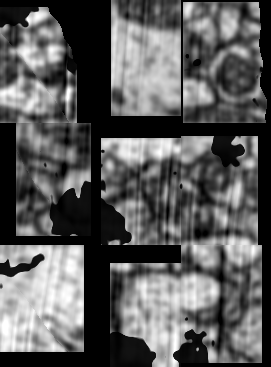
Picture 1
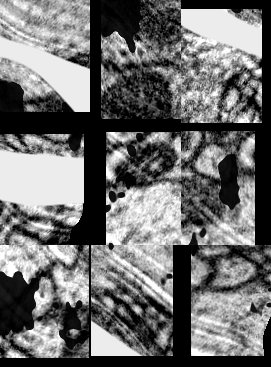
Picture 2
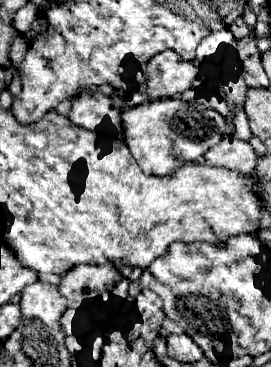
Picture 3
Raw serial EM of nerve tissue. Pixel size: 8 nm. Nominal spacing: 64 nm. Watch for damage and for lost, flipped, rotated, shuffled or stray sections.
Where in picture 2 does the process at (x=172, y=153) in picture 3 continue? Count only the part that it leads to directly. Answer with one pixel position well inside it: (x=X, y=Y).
(x=157, y=156)

